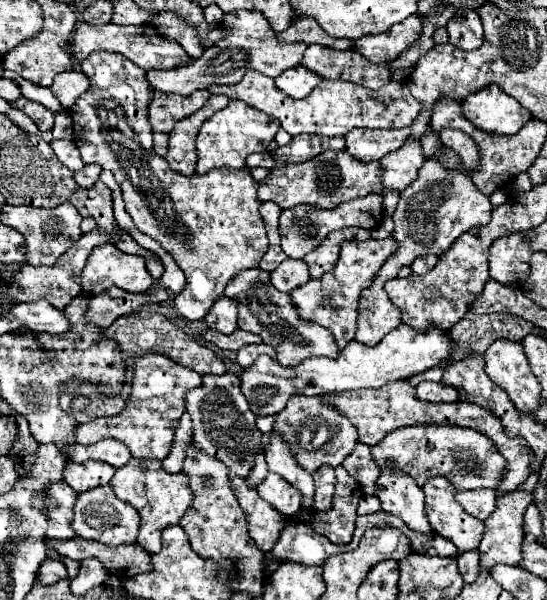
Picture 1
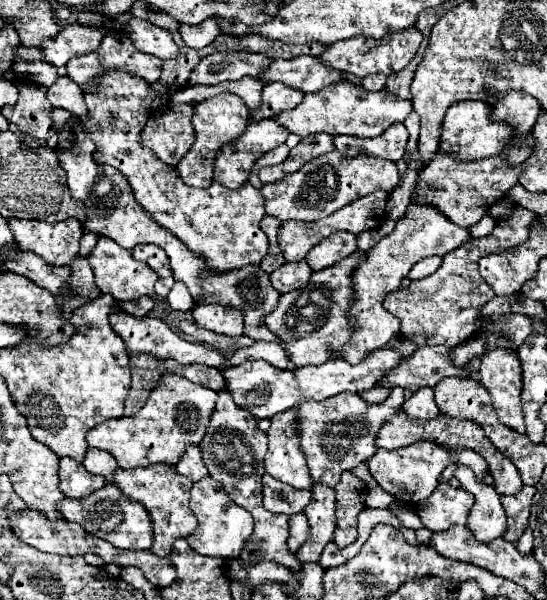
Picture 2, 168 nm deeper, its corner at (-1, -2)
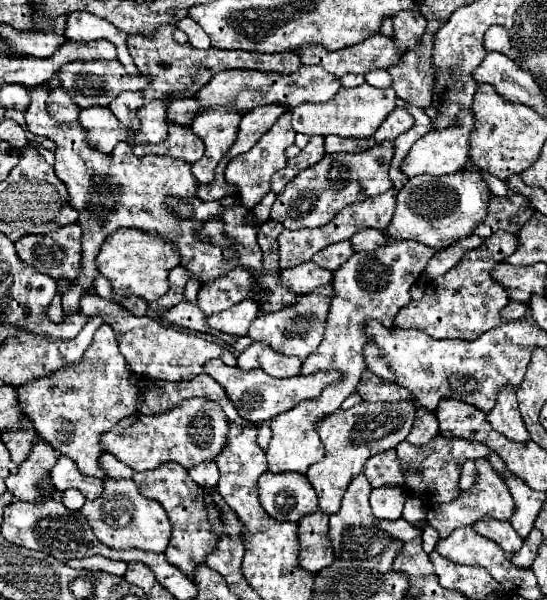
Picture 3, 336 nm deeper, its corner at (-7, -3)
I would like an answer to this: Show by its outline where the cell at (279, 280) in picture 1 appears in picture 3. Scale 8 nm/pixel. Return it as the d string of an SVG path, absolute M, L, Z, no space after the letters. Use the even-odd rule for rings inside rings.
M313 261L305 263L305 265L297 265L293 269L283 269L281 271L281 283L289 285L295 293L311 293L313 289L333 283L333 271L323 269L319 265L315 265Z

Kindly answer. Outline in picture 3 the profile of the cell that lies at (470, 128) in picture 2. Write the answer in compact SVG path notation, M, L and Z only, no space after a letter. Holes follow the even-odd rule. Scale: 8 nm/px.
M469 109L461 111L457 115L455 125L443 127L443 129L431 129L425 137L417 139L415 145L411 147L409 155L401 163L401 171L407 177L417 177L417 175L451 175L455 171L461 171L469 159L469 133L473 129L473 115Z

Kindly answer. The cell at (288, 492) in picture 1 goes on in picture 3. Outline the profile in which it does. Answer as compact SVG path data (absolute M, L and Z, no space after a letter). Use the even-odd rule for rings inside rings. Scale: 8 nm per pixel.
M263 473L259 477L259 503L277 521L297 523L317 511L317 497L301 473Z

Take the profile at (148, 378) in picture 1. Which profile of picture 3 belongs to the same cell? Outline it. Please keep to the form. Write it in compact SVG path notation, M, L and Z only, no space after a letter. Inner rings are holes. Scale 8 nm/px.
M193 397L183 401L179 407L163 415L141 415L135 413L125 421L119 421L101 439L103 449L127 463L133 471L157 469L167 461L175 461L185 469L191 469L205 461L215 461L217 453L227 445L229 421L215 401Z

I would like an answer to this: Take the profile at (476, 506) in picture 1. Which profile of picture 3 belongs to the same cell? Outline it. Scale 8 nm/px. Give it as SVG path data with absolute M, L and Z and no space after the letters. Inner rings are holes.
M483 519L483 521L477 521L473 525L473 529L495 541L497 545L501 545L501 549L505 549L505 553L515 553L521 549L523 545L523 539L517 535L517 531L511 527L509 521L493 521L493 519Z

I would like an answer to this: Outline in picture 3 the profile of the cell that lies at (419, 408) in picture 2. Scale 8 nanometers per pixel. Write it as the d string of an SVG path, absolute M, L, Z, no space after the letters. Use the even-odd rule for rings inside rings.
M417 409L417 417L415 417L415 425L411 429L411 433L407 435L407 441L411 445L425 445L429 443L433 437L439 435L439 423L437 423L437 417L435 413L429 413L425 409Z

